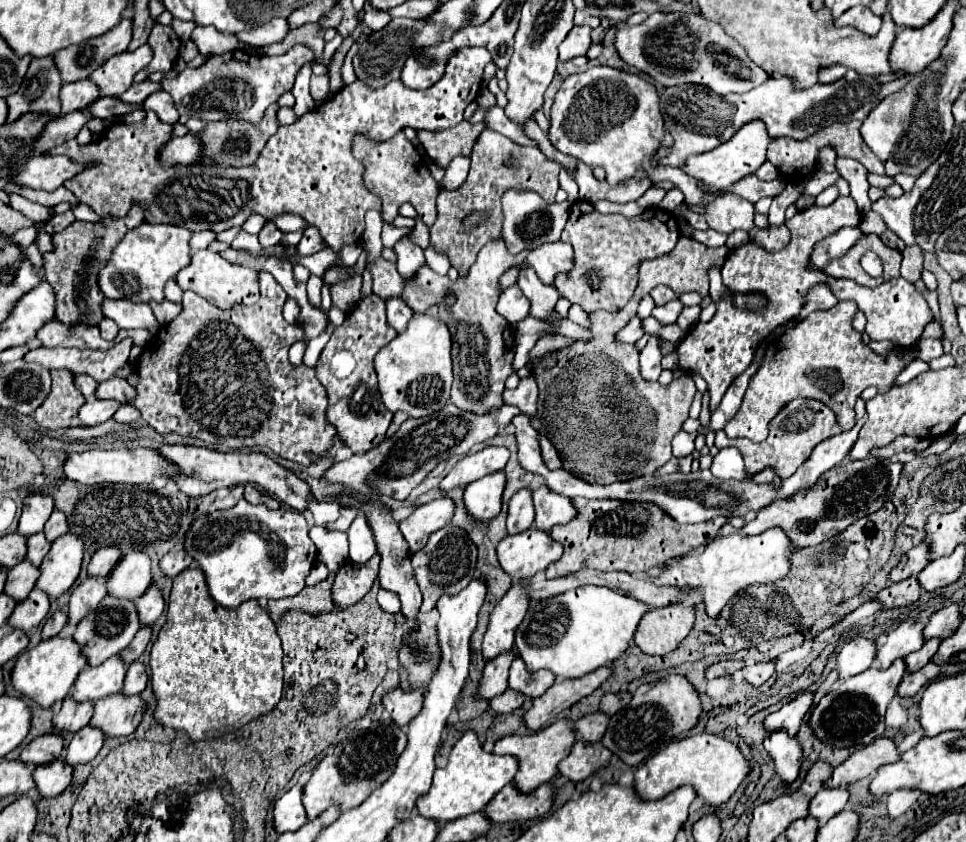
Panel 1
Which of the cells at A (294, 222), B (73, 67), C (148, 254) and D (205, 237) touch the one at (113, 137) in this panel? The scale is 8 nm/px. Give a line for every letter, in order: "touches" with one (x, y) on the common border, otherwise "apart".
A: touches (295, 214)
B: apart
C: touches (179, 225)
D: touches (207, 229)

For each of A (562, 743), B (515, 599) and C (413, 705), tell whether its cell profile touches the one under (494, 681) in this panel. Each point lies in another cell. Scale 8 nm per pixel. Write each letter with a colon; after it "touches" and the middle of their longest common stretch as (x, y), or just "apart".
A: apart
B: touches (499, 653)
C: apart

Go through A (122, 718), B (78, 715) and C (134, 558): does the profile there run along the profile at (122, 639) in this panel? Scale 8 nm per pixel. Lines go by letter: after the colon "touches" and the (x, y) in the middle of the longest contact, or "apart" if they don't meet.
A: apart
B: apart
C: touches (120, 597)

